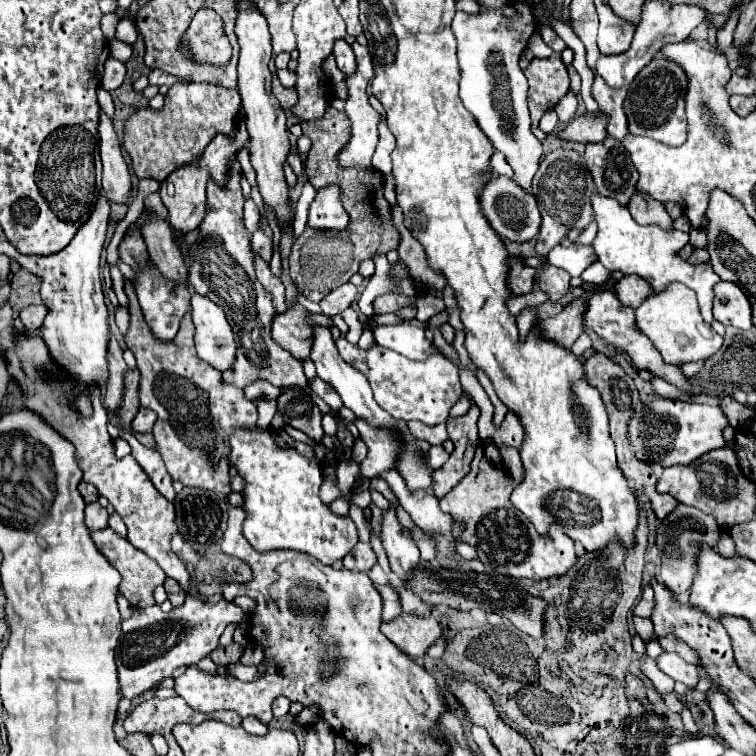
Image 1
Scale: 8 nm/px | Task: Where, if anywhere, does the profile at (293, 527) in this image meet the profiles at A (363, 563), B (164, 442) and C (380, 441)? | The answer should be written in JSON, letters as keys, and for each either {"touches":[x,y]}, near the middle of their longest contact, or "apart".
{"A":{"touches":[350,550]},"B":{"touches":[228,442]},"C":"apart"}

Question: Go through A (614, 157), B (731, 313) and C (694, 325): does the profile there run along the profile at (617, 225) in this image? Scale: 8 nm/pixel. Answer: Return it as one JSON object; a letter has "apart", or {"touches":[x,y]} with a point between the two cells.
{"A":{"touches":[611,198]},"B":{"touches":[713,300]},"C":{"touches":[695,294]}}

